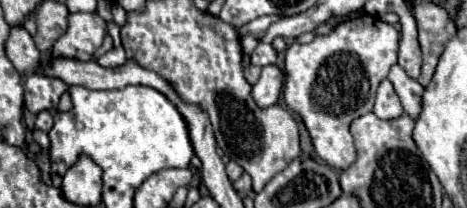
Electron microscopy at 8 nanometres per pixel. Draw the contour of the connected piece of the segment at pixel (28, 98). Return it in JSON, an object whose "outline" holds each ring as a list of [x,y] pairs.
{"outline":[[[42,73],[24,75],[22,87],[24,87],[24,107],[34,115],[40,111],[54,111],[58,107],[60,95],[68,91],[68,85],[62,80]]]}

